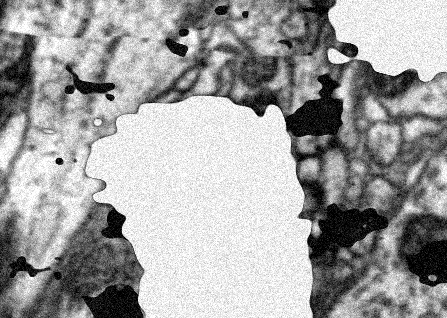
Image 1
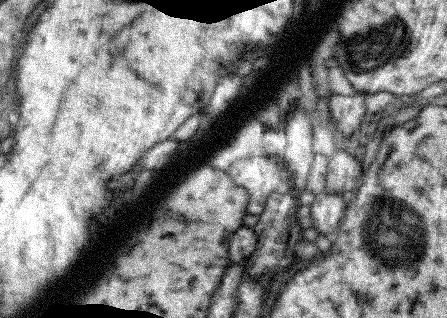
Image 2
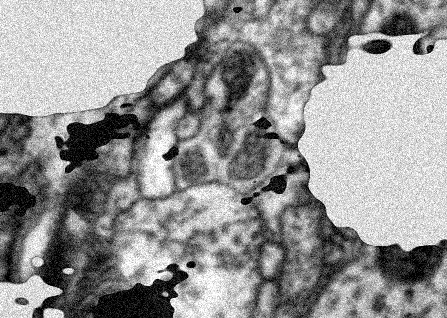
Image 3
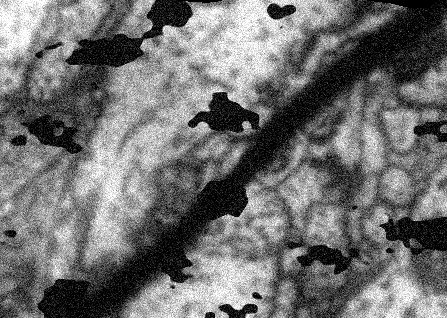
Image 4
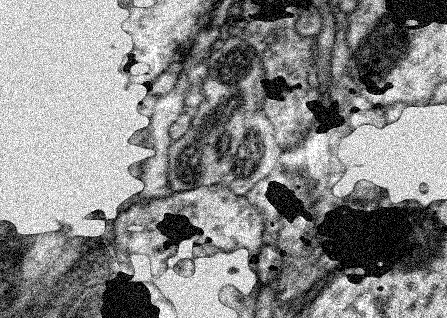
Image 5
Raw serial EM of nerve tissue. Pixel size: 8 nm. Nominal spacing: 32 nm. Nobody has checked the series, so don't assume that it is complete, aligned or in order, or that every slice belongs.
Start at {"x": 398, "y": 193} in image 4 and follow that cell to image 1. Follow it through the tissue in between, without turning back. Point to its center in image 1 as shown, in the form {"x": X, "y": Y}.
{"x": 379, "y": 195}

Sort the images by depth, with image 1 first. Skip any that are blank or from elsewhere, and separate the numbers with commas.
1, 2, 5, 4, 3

